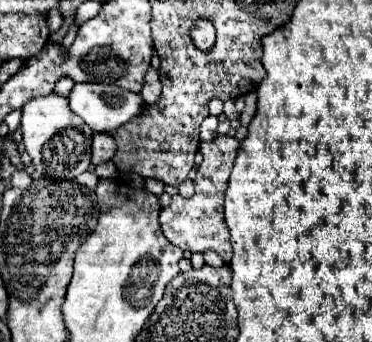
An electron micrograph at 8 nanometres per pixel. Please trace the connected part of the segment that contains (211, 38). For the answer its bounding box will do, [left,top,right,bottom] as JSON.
[192,18,216,50]

